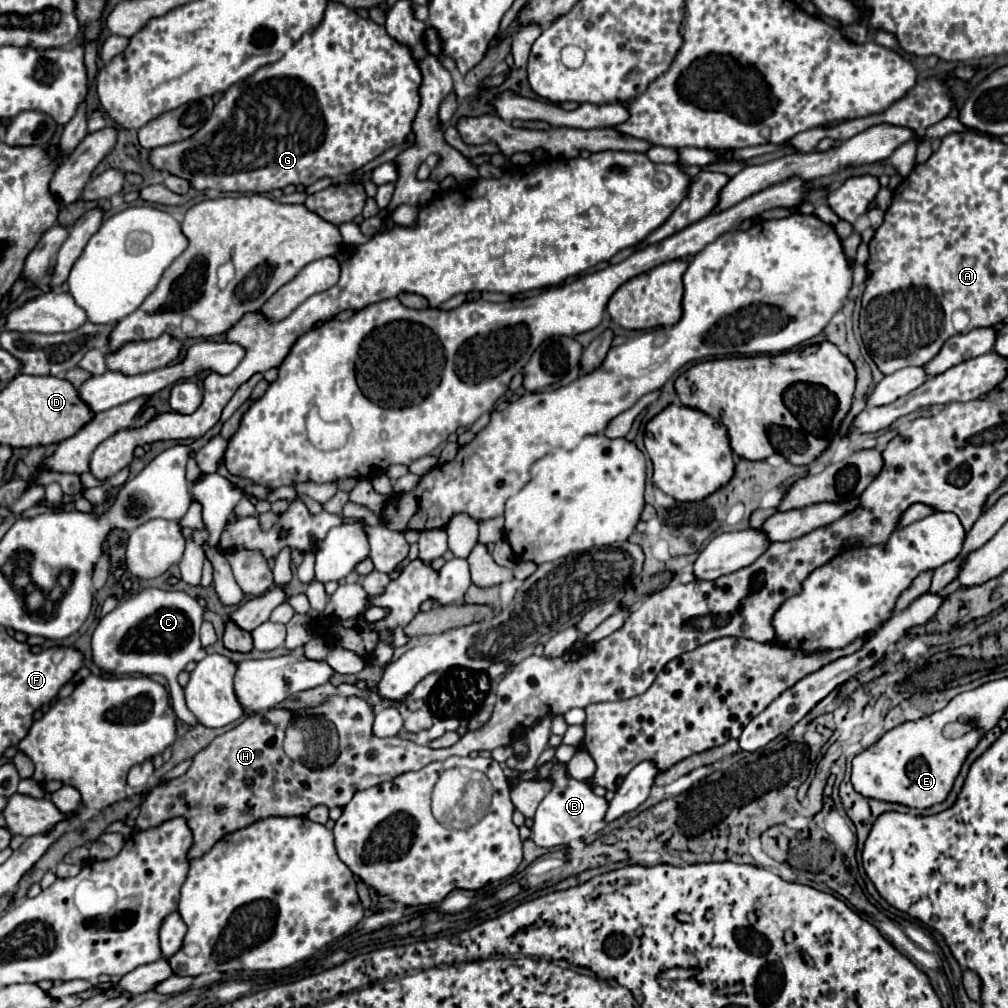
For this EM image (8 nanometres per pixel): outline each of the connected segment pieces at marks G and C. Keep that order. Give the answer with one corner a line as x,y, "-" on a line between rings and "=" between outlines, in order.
329,2
327,8
325,8
325,14
323,14
323,20
319,22
319,26
311,34
305,34
281,60
277,60
273,64
267,64
267,66
259,68
253,76
233,84
233,88
229,88
221,96
221,100
215,104
213,114
203,124
201,130
197,130
189,140
183,140
183,142
177,142
177,144
169,144
165,148
153,148
151,154
149,154
149,162
157,170
167,170
173,176
185,178
197,190
213,188
213,190
219,190
219,192
253,192
253,194
263,194
263,192
285,188
289,184
293,184
293,186
311,186
313,182
317,182
321,178
347,176
347,174
363,168
365,164
369,164
377,156
381,156
385,150
389,150
389,148
393,148
397,144
403,144
407,140
409,132
413,130
413,120
415,120
415,116
419,112
419,106
421,106
421,96
419,96
421,80
423,80
423,74
421,74
419,62
413,58
411,48
407,44
397,42
395,38
391,38
387,34
385,26
375,24
369,18
357,16
345,4
=
147,588
131,598
117,604
113,612
99,620
91,648
95,664
103,670
115,674
161,674
169,680
171,696
173,696
173,710
177,718
185,724
195,726
197,718
189,712
183,698
183,688
177,684
179,672
193,660
201,660
205,656
203,646
199,642
199,626
203,622
201,606
197,600
187,596
185,592
177,590
157,590

